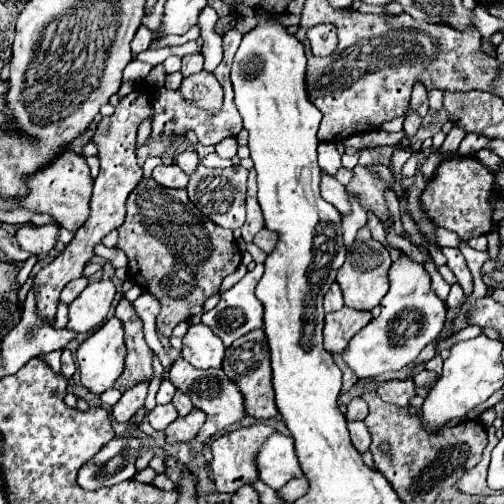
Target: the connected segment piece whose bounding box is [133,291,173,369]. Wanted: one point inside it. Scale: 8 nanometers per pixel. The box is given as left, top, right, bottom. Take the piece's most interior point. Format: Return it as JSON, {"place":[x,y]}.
{"place":[147,306]}

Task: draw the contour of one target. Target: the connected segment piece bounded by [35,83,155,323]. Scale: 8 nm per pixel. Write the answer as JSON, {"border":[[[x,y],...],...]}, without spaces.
{"border":[[[139,85],[135,91],[131,91],[129,95],[121,97],[119,105],[115,107],[115,113],[109,117],[103,117],[97,125],[97,131],[93,135],[93,143],[97,145],[97,157],[101,161],[101,171],[95,179],[93,185],[93,195],[91,195],[91,213],[87,217],[87,221],[75,231],[75,237],[71,243],[65,245],[65,249],[45,267],[41,267],[41,271],[35,275],[39,285],[39,295],[37,295],[37,309],[41,311],[41,315],[45,315],[51,323],[55,319],[55,311],[59,305],[59,293],[61,289],[73,281],[83,277],[83,269],[85,265],[95,257],[95,245],[101,243],[101,239],[111,231],[121,227],[121,223],[125,221],[125,201],[129,197],[129,193],[137,187],[137,183],[141,181],[141,167],[137,165],[135,159],[135,139],[137,139],[137,129],[145,119],[151,119],[155,115],[153,111],[153,101],[151,101],[151,87]]]}

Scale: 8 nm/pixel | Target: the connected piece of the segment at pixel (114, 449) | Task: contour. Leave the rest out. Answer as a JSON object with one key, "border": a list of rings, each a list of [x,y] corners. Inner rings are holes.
{"border":[[[115,437],[91,461],[87,461],[77,477],[83,489],[99,489],[115,485],[135,475],[135,459],[145,449],[141,437]]]}

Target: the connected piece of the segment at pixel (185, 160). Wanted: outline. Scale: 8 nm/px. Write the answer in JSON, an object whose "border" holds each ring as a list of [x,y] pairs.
{"border":[[[187,149],[187,151],[183,151],[183,153],[177,157],[177,165],[179,165],[187,175],[191,175],[191,171],[195,171],[197,165],[199,165],[199,157],[197,157],[197,153],[195,153],[193,149]]]}

